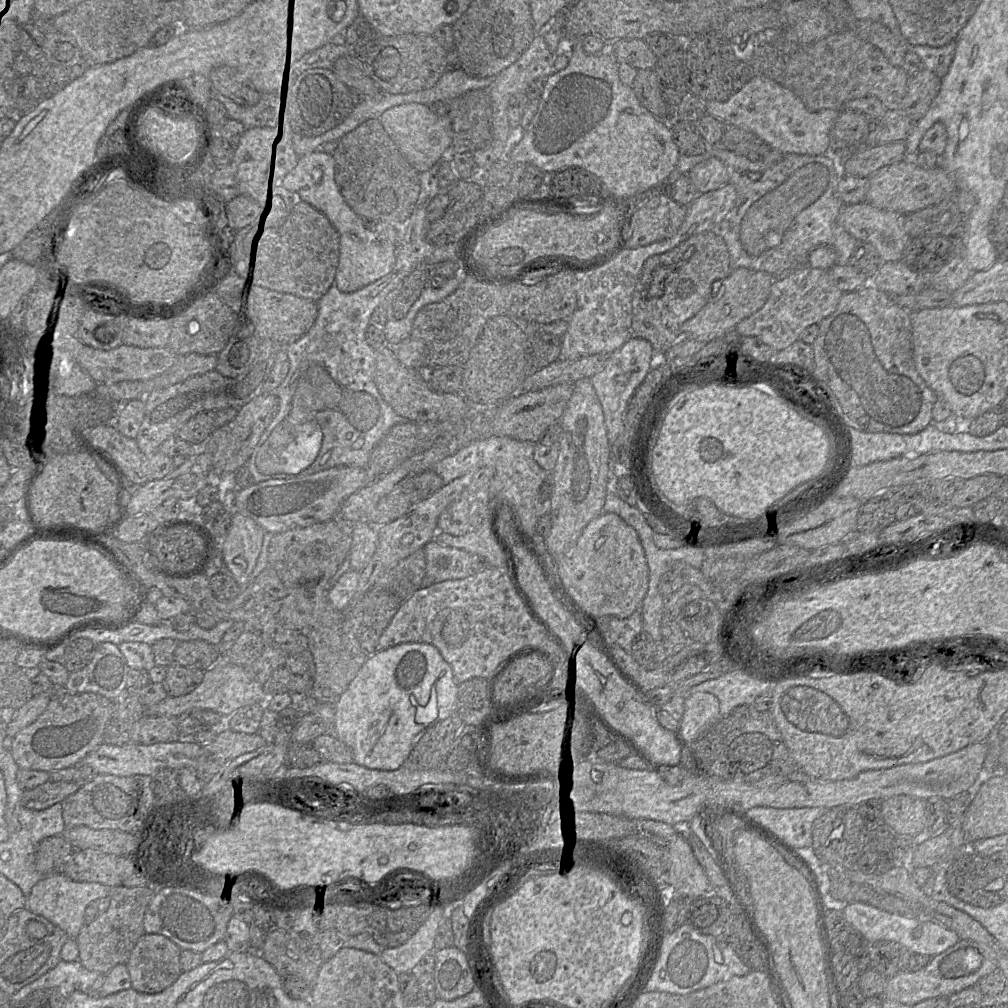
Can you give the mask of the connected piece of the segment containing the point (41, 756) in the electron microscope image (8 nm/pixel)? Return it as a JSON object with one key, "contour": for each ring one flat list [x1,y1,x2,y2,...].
{"contour":[[57,690,44,712,8,739,8,749,20,769,52,772,78,765,99,745,108,723,115,718,115,700,94,693,69,694]]}

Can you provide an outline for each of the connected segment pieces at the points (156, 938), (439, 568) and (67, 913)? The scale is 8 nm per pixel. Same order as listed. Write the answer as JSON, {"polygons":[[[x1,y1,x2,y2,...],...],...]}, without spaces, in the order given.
{"polygons":[[[143,934,126,962,134,990,155,994,169,987,182,973,181,949,160,934]],[[434,539,424,546,426,576,434,583,462,579,472,575,471,554,465,550,444,546]],[[62,873,43,877,26,897,25,908,50,921,63,930,68,938,76,939,84,925,86,907,95,900,109,895,111,887,97,882,77,882]]]}

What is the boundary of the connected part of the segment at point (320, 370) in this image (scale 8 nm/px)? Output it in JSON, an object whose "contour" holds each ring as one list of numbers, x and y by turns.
{"contour":[[385,277,351,293,340,291,334,284,317,303,318,314,313,326,298,340,285,347,289,372,274,391,279,409,265,429,252,455,246,462,256,483,270,479,289,480,338,466,364,468,375,446,397,424,408,422,383,399,376,383,376,350,366,341,366,329,373,311,387,295,397,289]]}

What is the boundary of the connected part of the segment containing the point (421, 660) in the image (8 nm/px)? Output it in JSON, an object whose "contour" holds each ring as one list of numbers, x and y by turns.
{"contour":[[402,643,383,651,376,651,373,655,366,658,354,679,350,682,347,689,336,702,332,731,328,732,332,732,340,741,351,749,354,763,372,770,397,770,403,765,414,746,428,729,446,719,453,712,456,712,458,685,459,684,457,684,454,678,451,666,444,660,439,650,431,644]]}

